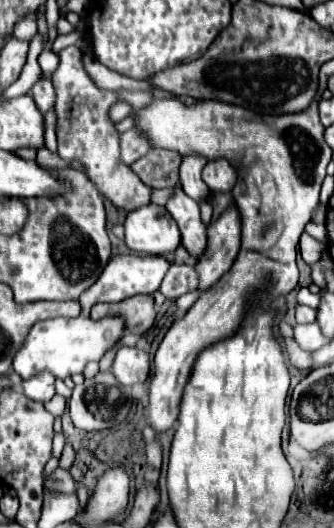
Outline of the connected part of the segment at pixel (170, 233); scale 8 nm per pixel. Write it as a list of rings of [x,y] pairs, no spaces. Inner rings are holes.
[[[149,203],[127,215],[125,243],[135,253],[167,255],[179,247],[181,235],[171,213],[163,205]]]

